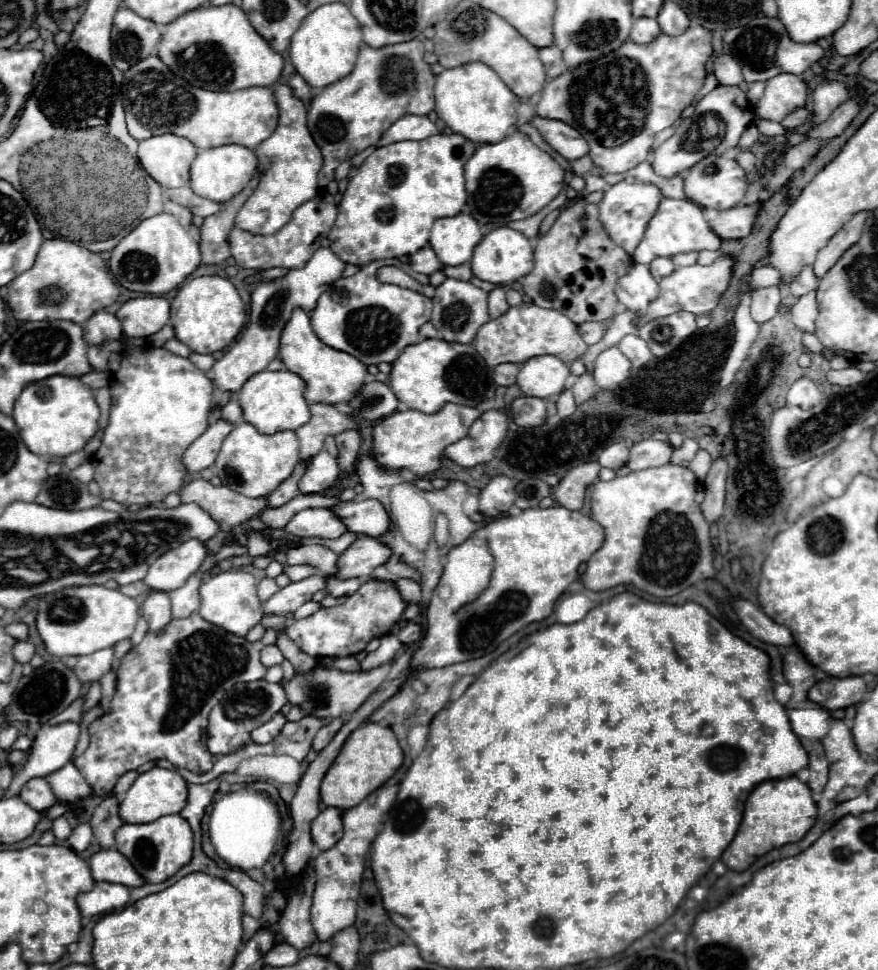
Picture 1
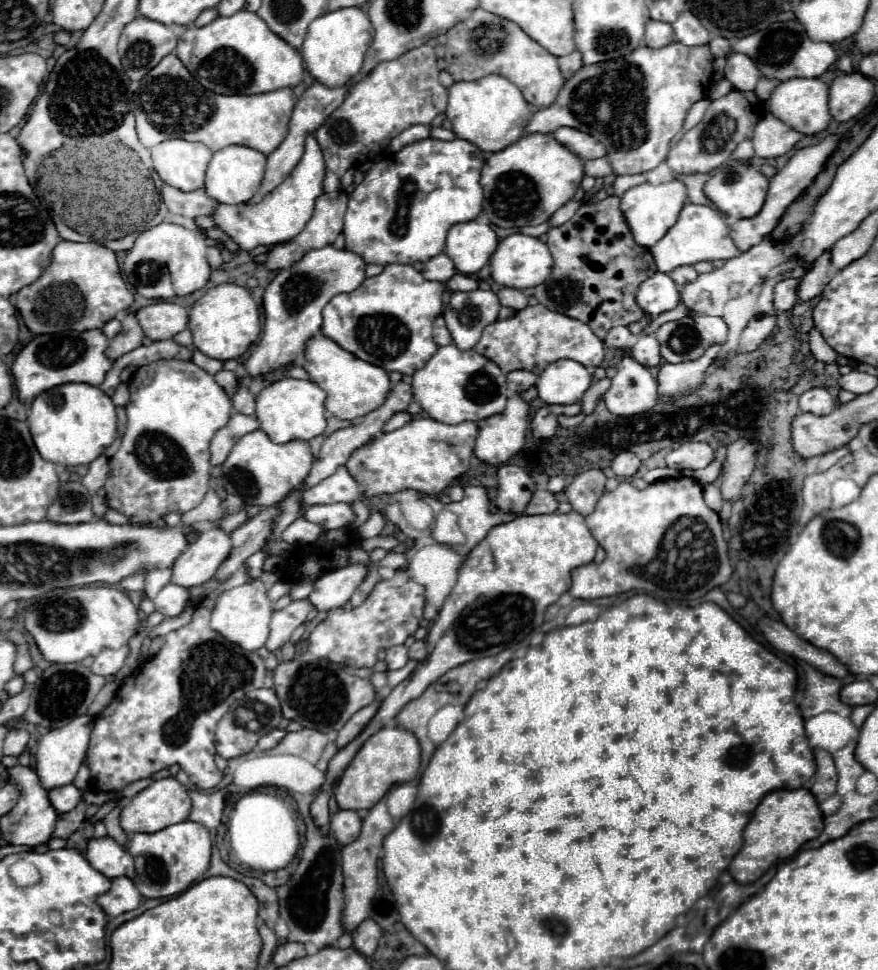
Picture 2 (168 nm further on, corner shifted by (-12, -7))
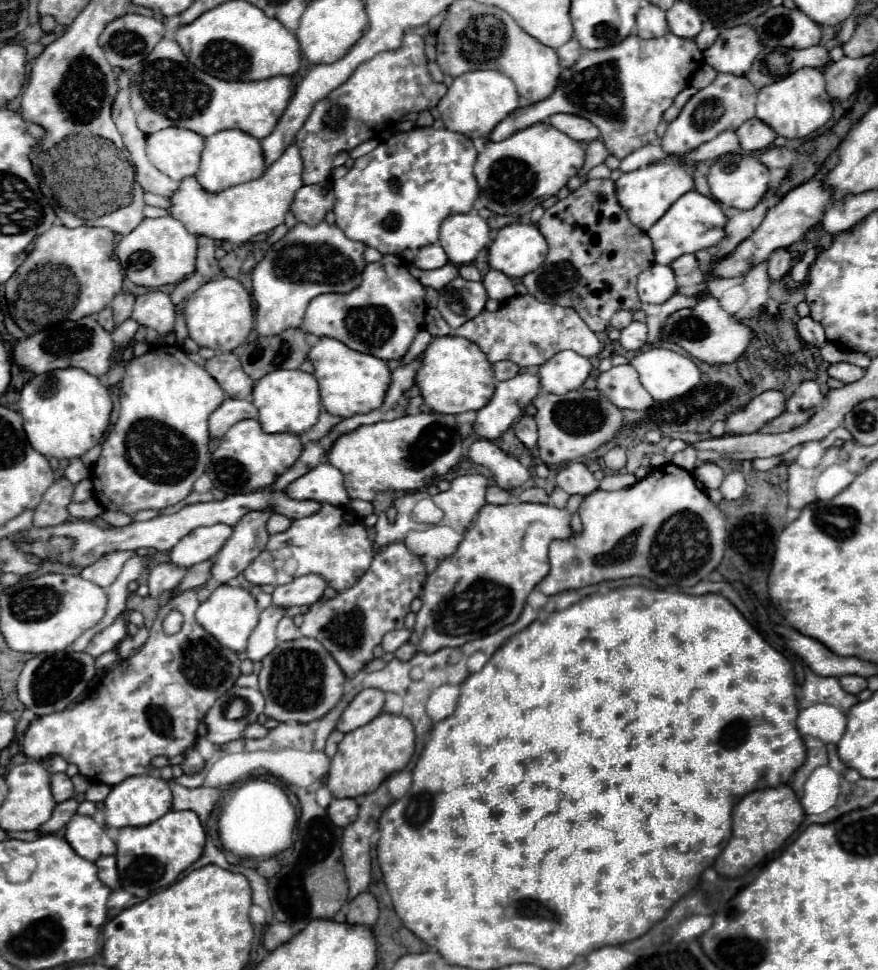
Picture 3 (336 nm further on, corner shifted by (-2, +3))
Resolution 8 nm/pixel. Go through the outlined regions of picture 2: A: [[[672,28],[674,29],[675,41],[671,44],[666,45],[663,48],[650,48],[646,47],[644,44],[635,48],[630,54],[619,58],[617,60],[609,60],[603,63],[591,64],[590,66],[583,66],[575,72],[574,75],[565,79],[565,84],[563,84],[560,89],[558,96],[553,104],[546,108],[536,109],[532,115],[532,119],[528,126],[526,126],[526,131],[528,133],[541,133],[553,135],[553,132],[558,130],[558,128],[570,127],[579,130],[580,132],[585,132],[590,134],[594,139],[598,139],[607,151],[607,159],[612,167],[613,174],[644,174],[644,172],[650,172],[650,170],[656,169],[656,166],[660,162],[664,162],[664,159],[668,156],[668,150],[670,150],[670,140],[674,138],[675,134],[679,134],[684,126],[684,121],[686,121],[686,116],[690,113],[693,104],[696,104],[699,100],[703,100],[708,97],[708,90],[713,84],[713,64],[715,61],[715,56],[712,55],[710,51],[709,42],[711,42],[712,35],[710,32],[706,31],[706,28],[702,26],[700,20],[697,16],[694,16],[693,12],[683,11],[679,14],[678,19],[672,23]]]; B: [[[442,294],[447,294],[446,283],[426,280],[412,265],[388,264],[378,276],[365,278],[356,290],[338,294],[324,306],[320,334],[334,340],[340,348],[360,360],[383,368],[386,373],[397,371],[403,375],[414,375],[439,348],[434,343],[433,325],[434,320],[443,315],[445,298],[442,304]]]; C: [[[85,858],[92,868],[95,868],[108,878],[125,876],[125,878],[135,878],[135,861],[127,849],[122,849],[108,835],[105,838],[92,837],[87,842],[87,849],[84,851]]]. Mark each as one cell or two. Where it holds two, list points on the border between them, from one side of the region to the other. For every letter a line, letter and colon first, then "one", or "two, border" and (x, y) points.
A: two, border (675, 41), (677, 40), (685, 45), (708, 44)
B: one
C: one

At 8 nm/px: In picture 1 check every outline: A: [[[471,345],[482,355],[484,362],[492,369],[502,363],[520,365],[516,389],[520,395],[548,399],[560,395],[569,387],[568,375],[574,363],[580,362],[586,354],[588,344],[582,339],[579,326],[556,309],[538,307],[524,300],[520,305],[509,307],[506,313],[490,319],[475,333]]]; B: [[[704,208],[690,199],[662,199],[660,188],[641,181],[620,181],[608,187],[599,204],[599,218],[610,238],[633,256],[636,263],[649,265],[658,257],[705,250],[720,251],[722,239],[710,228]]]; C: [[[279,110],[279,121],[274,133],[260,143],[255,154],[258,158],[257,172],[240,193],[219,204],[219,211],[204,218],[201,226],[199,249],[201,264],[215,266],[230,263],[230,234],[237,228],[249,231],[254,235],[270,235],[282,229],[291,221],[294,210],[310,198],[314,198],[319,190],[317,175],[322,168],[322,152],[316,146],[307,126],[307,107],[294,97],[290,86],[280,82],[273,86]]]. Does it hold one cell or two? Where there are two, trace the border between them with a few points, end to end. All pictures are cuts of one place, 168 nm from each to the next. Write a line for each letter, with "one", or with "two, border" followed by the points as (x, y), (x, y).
A: two, border (520, 365), (532, 356), (541, 354), (554, 354), (571, 365)
B: two, border (661, 198), (655, 212), (647, 222), (641, 239), (635, 246), (633, 255)
C: two, border (258, 171), (257, 185), (235, 214), (233, 221), (235, 227)

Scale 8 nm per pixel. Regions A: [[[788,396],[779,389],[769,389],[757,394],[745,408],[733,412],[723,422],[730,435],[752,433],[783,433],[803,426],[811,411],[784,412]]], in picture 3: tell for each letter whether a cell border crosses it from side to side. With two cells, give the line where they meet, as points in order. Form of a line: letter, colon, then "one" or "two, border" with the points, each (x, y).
A: two, border (784, 412), (764, 423), (758, 431)

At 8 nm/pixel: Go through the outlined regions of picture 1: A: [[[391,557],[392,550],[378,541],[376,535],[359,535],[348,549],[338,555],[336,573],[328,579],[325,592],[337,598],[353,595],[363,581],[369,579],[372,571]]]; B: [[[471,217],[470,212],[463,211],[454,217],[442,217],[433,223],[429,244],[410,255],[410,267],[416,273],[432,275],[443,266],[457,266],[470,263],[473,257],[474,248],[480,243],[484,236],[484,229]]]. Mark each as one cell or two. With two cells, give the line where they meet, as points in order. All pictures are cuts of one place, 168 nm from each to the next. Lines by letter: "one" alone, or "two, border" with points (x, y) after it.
A: two, border (331, 578), (349, 579), (356, 577), (362, 581)
B: two, border (429, 243), (429, 246), (443, 265)

